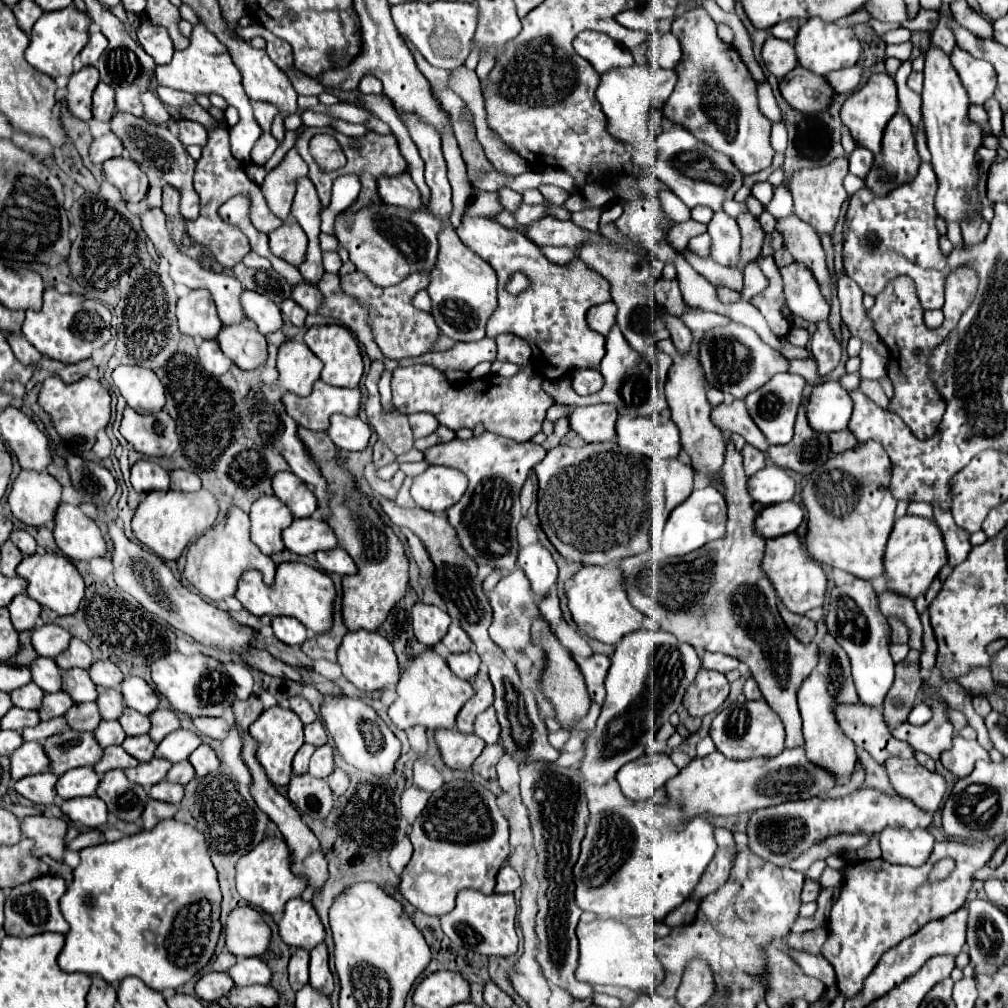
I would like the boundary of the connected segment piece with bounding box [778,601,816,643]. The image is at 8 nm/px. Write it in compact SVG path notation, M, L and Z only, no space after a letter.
M778 601L778 611L780 611L786 627L794 633L794 637L802 643L810 643L810 639L816 635L816 623L812 619L808 619L806 615L796 615L796 613L788 611L782 601Z

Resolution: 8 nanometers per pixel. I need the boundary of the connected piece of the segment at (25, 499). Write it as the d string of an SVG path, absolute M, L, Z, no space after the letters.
M22 469L8 493L8 505L18 521L40 527L54 519L60 491L60 483L46 471Z

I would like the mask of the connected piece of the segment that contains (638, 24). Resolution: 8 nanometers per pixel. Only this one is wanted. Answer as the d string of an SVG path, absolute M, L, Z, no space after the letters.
M622 11L614 19L626 29L646 29L646 19L638 11Z

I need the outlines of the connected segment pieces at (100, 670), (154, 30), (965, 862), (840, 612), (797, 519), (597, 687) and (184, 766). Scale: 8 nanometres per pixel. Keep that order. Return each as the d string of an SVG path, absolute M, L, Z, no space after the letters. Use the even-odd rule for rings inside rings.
M94 661L88 669L88 675L96 685L104 687L120 687L120 681L124 679L120 669L112 661Z
M142 19L136 33L138 33L140 45L156 61L156 65L164 65L172 59L174 45L172 45L172 39L164 27L154 25L150 19Z
M996 835L992 839L962 843L948 841L936 843L932 857L922 867L908 865L892 865L884 859L874 861L854 861L840 869L844 881L840 887L838 901L832 905L832 913L828 919L828 937L834 937L834 945L822 945L822 955L828 957L832 967L836 969L838 989L846 999L854 999L864 985L864 979L872 973L880 957L896 947L902 939L920 931L926 923L934 919L944 919L966 903L966 895L972 887L972 873L978 867L984 867L996 847L1004 841L1004 835ZM940 859L952 859L956 869L940 881L930 881L930 871L934 863ZM888 889L904 889L890 893Z
M856 579L852 585L834 587L830 593L830 607L826 617L828 631L836 635L836 641L844 647L852 661L852 677L856 683L860 703L882 709L884 699L894 683L894 667L892 657L888 653L890 625L878 609L878 599L870 581Z
M784 501L780 505L766 507L756 517L756 531L764 539L772 539L772 537L780 537L796 531L802 521L804 521L802 507L794 501Z
M594 653L590 657L572 655L572 659L578 663L578 669L584 675L584 683L586 683L586 689L588 689L592 701L602 705L602 701L604 701L604 677L608 673L610 659L606 655L600 655L600 653Z
M180 761L180 763L174 763L172 769L168 771L166 775L166 781L170 783L178 783L178 785L186 785L190 779L194 777L194 769L188 761Z

